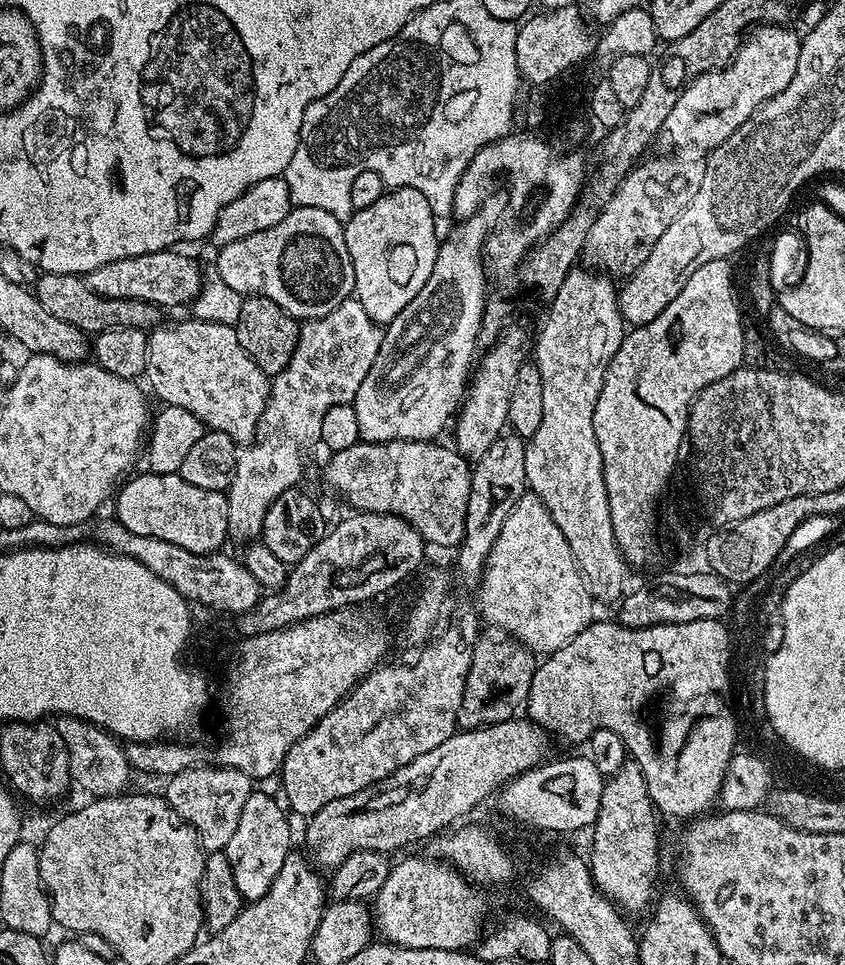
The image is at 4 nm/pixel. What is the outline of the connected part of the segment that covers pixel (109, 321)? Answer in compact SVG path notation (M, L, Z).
M46 272L39 277L41 280L34 285L38 302L54 318L62 318L62 322L70 322L70 326L78 326L86 334L99 334L106 328L142 328L151 330L162 324L159 304L142 302L141 300L119 300L103 296L92 290L87 279L66 272Z

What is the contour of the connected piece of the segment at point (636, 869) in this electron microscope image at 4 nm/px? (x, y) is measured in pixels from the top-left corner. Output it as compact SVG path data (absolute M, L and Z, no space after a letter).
M625 759L623 766L605 779L596 823L591 829L592 860L590 859L592 883L625 913L640 912L647 906L648 899L649 904L653 899L652 883L656 880L656 858L660 854L656 820L658 821L658 813L650 798L642 770L635 760Z

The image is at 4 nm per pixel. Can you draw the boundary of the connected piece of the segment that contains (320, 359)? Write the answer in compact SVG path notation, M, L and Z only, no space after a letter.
M349 298L342 306L335 308L317 320L305 320L300 324L298 346L290 358L290 362L280 371L270 384L268 405L260 416L255 440L243 445L236 453L236 469L232 484L226 493L228 498L228 535L234 541L252 542L263 533L264 519L272 503L286 490L297 487L304 472L304 447L313 440L319 441L322 430L322 418L330 406L350 404L355 401L358 386L362 386L362 378L370 374L370 366L374 366L374 358L378 358L380 343L384 340L381 325L375 324L366 314L359 300Z

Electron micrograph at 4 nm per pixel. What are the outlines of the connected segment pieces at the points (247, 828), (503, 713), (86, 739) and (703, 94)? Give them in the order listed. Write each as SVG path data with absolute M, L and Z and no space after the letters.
M260 790L253 791L252 796L246 798L246 806L242 806L238 827L226 849L234 874L234 886L238 886L241 897L248 902L262 898L266 890L270 890L274 878L278 878L280 871L289 863L292 828L288 825L289 813L282 807L281 801L277 800Z
M496 634L493 640L477 639L472 647L470 670L466 674L466 686L462 694L462 706L458 710L457 725L461 729L484 728L487 724L497 724L503 720L513 719L517 715L516 707L523 705L528 698L530 682L536 673L537 657L529 652L519 640L503 634Z
M60 716L55 725L58 734L62 734L62 742L66 742L68 775L75 787L77 784L92 798L118 796L127 789L124 787L128 784L130 765L124 756L124 748L116 745L119 744L117 737L89 720L79 720L76 716Z
M771 22L757 27L723 68L689 82L678 102L674 102L674 110L670 110L670 118L666 118L663 131L684 144L693 144L703 150L711 150L726 142L742 122L750 119L764 103L774 98L774 94L790 86L790 78L794 78L798 70L802 36L799 31L796 33L788 27Z

